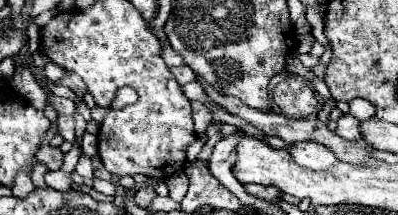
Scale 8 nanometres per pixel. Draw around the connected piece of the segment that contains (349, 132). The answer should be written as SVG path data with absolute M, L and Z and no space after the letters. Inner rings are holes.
M344 114L340 120L338 120L338 128L336 128L336 134L346 138L346 140L360 140L360 130L358 130L358 120L352 116L352 114Z

